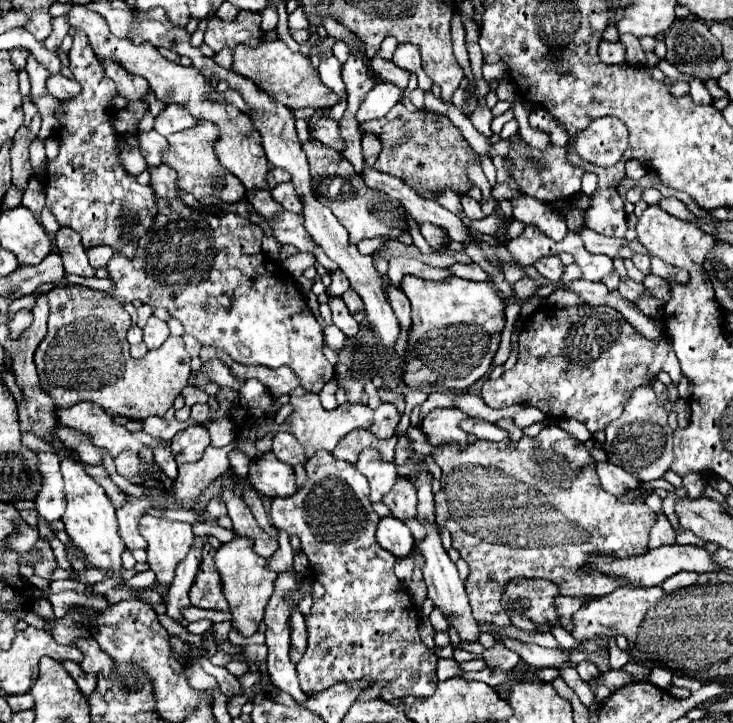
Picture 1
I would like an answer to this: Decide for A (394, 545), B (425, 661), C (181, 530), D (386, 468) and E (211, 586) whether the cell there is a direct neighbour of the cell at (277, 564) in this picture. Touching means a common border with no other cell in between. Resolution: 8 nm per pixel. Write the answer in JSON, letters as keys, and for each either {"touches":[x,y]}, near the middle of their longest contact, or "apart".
{"A":"apart","B":{"touches":[283,530]},"C":"apart","D":"apart","E":"apart"}

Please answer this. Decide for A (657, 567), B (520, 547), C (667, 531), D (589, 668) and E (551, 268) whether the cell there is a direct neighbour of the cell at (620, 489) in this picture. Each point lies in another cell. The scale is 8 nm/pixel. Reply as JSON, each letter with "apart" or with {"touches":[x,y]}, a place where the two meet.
{"A":"apart","B":{"touches":[600,482]},"C":"apart","D":"apart","E":"apart"}

